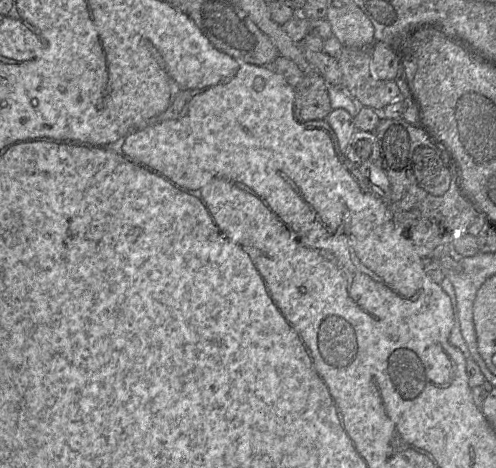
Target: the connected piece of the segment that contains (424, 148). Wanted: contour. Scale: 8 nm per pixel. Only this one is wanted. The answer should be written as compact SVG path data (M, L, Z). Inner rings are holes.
M402 117L382 118L373 133L390 183L389 208L393 221L414 243L421 258L431 257L437 246L453 244L467 234L475 216L458 190L462 169L454 154L443 154L418 125L410 124Z

